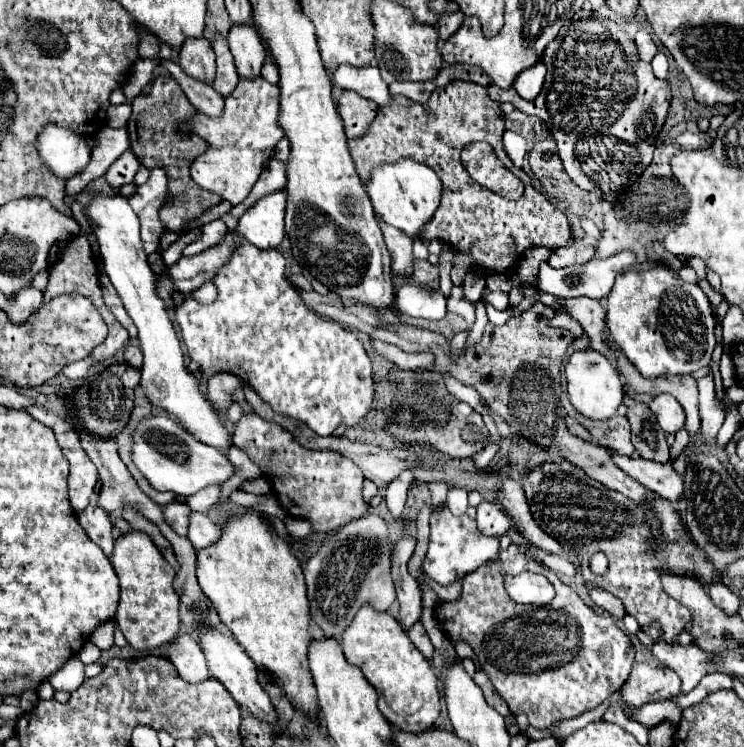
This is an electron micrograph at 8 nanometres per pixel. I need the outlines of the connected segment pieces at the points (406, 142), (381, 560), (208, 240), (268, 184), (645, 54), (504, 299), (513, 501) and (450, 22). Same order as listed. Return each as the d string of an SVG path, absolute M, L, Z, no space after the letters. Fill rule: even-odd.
M450 82L444 88L434 90L430 96L430 114L416 112L416 102L410 102L404 96L392 96L392 102L382 106L376 118L370 122L368 130L348 140L352 160L360 178L366 182L374 166L382 162L396 162L398 158L414 158L430 166L444 184L442 200L426 230L422 230L422 240L430 242L438 238L440 242L452 246L456 252L470 252L474 264L484 272L494 274L514 274L516 264L522 254L532 246L546 246L550 250L568 246L572 240L566 214L560 212L542 192L538 192L530 176L516 168L504 152L502 134L504 134L504 114L500 104L490 100L486 88L474 82ZM486 140L488 144L500 144L496 154L504 164L514 170L514 174L526 184L526 192L520 200L506 200L492 190L476 184L460 162L460 152L466 144Z
M372 514L352 520L340 530L342 532L328 536L318 554L302 564L310 594L310 614L326 638L340 638L364 604L386 612L396 598L390 578L392 542L388 540L388 524Z
M212 220L208 224L202 226L202 232L200 232L200 238L190 242L186 248L184 248L184 256L194 256L194 254L200 254L216 244L220 244L224 238L224 228L222 228L222 222L220 220Z
M272 158L272 160L268 162L268 166L264 168L264 172L260 174L258 182L254 184L250 196L248 196L242 204L234 206L234 208L230 210L230 214L234 214L236 218L240 218L240 216L242 216L248 208L252 208L260 198L264 198L264 196L268 196L268 194L272 194L272 192L284 190L284 184L286 184L286 164L282 164L282 162L278 162L278 160Z
M638 30L636 38L634 38L634 44L636 44L636 50L638 50L640 60L652 62L652 58L654 58L656 52L658 52L658 46L654 44L654 40L650 38L650 34L648 34L646 30Z
M484 290L484 298L486 302L490 302L496 310L506 310L510 304L508 304L508 292L488 292Z
M502 478L502 490L498 494L498 502L506 508L508 516L514 520L518 532L536 548L550 552L550 554L560 554L562 546L560 542L556 542L554 538L550 538L544 530L540 530L540 526L534 522L528 504L526 504L526 496L524 490L520 486L520 482L512 480L512 478Z
M460 10L452 12L452 14L440 14L440 20L438 20L438 34L442 40L448 40L456 28L462 24L464 20L464 14Z

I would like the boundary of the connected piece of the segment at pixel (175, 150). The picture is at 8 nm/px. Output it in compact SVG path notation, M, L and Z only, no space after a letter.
M158 76L152 82L152 92L148 96L140 94L132 102L132 116L128 120L128 134L130 134L130 148L146 168L166 168L168 172L168 202L160 208L160 220L162 224L178 232L182 224L190 222L192 218L200 216L206 208L212 208L220 202L220 198L208 190L202 190L192 178L190 178L190 164L196 156L200 156L206 150L206 142L198 138L194 132L184 134L182 124L190 122L194 118L196 110L188 102L186 94L178 86L178 82L172 76Z

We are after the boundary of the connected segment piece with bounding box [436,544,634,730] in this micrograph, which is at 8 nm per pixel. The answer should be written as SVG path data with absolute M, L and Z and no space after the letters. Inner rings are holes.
M510 544L508 550L500 552L498 562L488 562L488 564L480 566L478 570L474 570L472 574L468 574L462 580L462 596L456 602L438 604L436 618L442 626L442 630L452 640L466 640L474 648L474 652L478 654L478 660L482 664L482 670L492 680L496 692L506 700L512 714L526 714L528 722L540 730L550 728L558 720L574 718L586 710L600 706L612 692L616 692L628 680L632 664L634 664L634 646L632 646L628 634L624 634L618 628L616 620L610 616L596 614L550 568L532 560L516 544ZM526 570L546 576L550 580L550 584L556 588L556 596L550 602L550 608L524 606L524 604L516 604L508 598L502 576L506 572L520 574Z

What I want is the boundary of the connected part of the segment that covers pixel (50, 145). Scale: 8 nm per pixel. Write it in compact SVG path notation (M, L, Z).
M56 124L44 126L38 136L40 158L62 178L72 178L90 162L92 138L78 136L68 128Z

